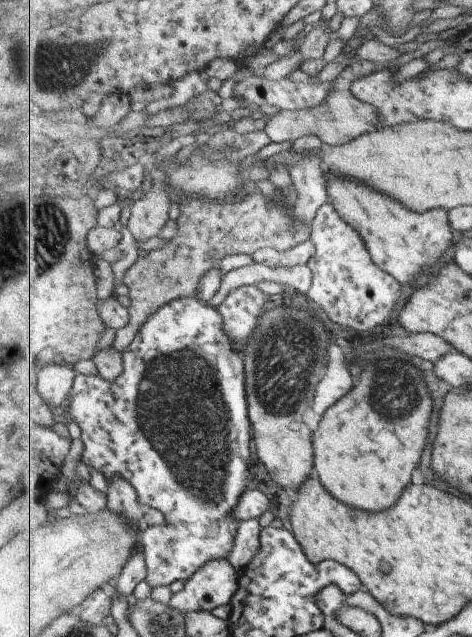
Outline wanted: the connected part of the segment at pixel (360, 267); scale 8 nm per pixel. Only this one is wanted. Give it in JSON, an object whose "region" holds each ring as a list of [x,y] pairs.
{"region":[[[334,202],[323,205],[314,226],[312,240],[317,252],[308,262],[314,277],[307,296],[320,304],[332,320],[344,326],[356,330],[374,330],[382,326],[392,316],[396,304],[402,304],[402,283],[375,261],[363,235],[345,221]]]}

